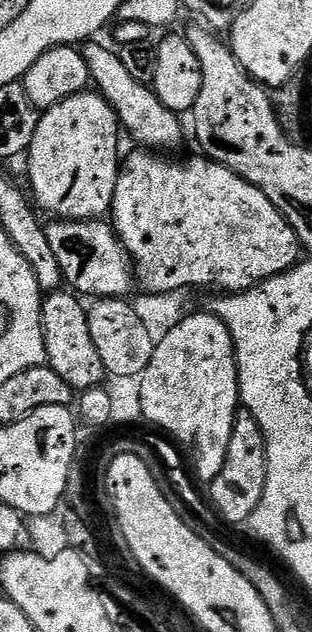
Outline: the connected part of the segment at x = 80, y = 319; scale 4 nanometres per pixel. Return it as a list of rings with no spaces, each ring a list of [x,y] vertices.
[[[52,291],[43,298],[40,314],[48,368],[62,375],[62,379],[73,391],[103,386],[106,380],[104,364],[94,347],[94,339],[90,339],[90,323],[85,302],[75,292]]]

